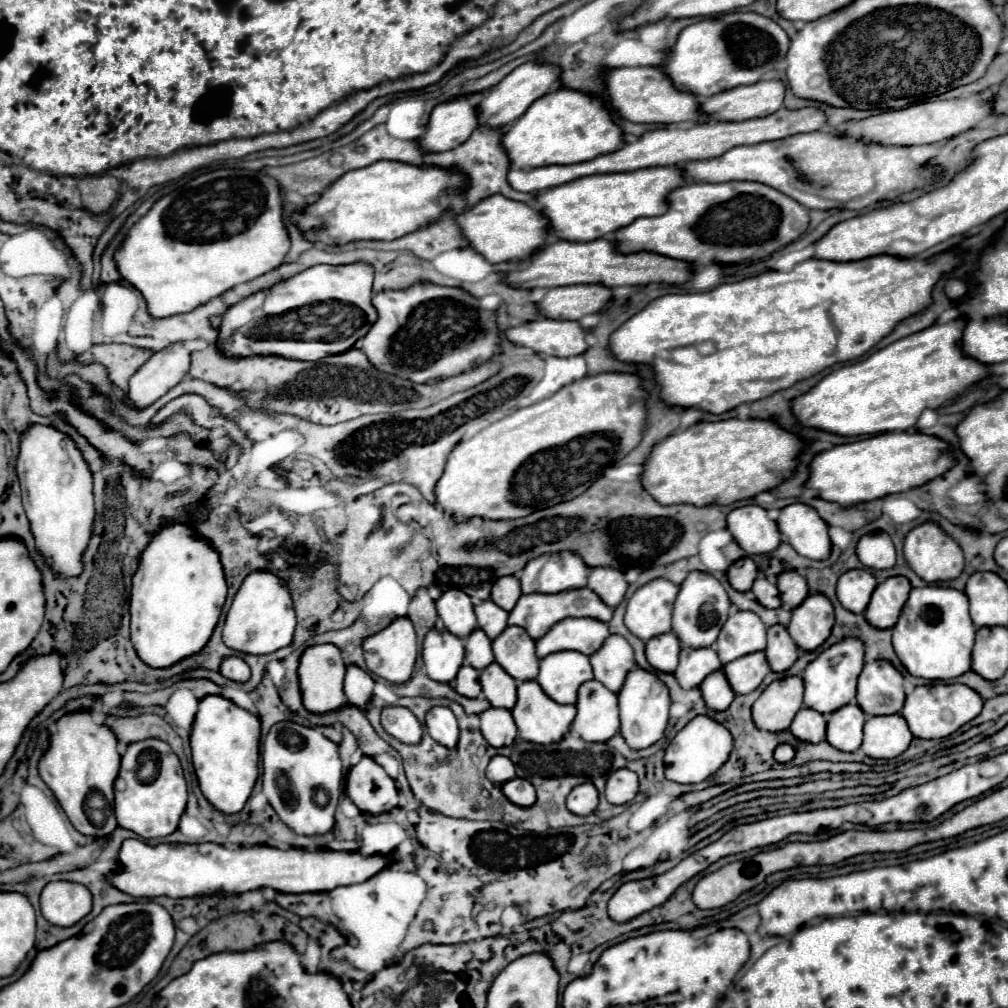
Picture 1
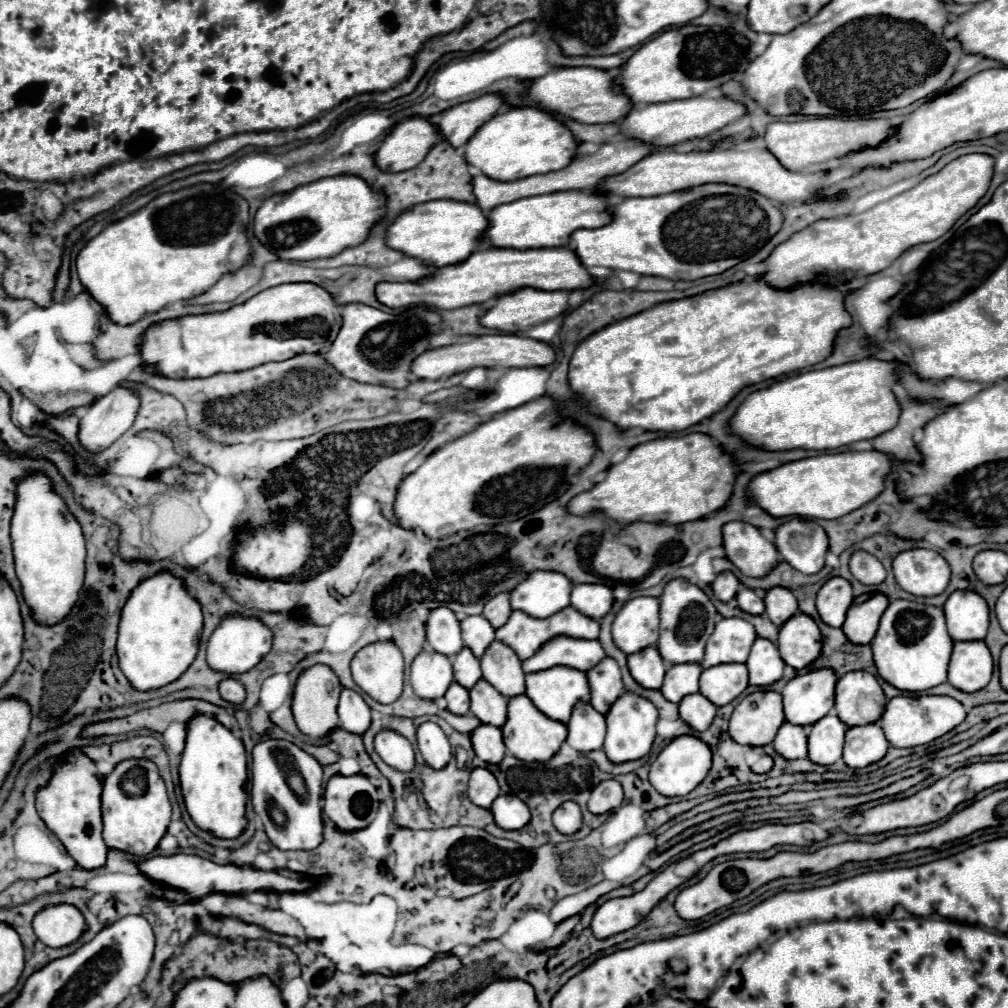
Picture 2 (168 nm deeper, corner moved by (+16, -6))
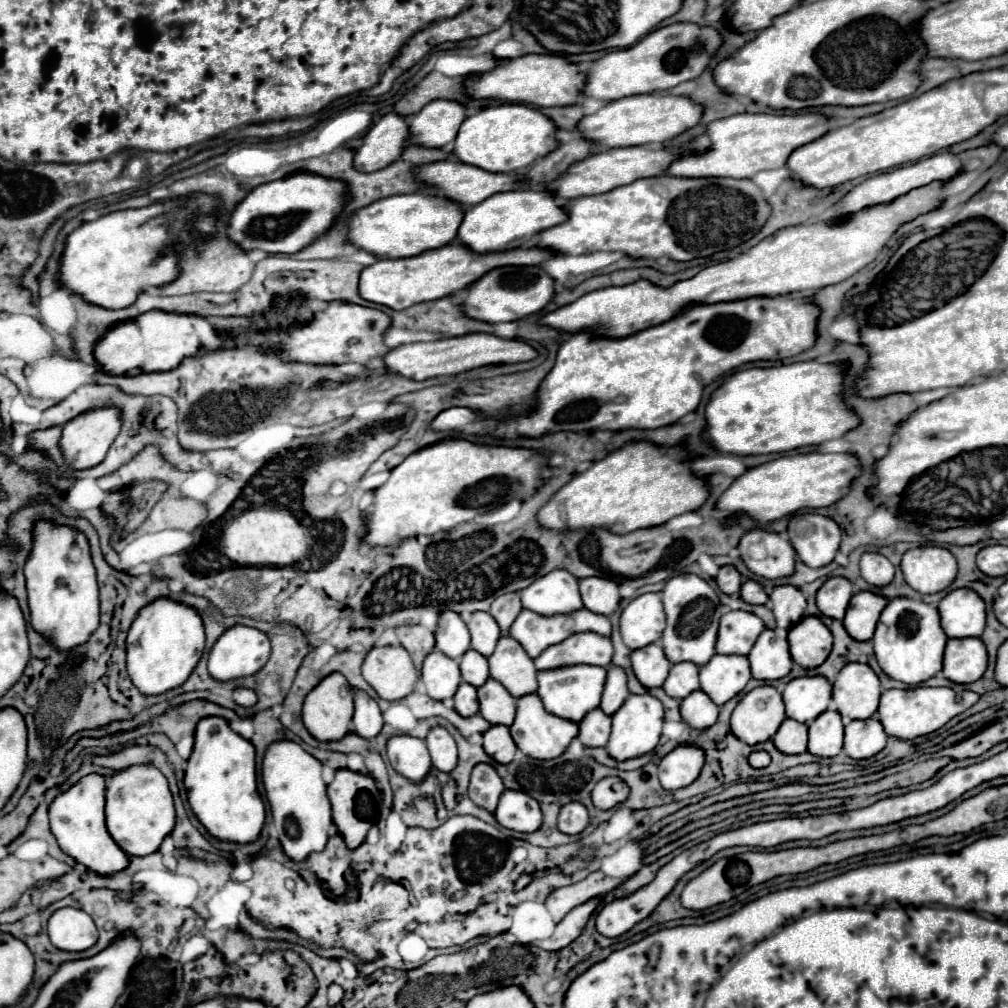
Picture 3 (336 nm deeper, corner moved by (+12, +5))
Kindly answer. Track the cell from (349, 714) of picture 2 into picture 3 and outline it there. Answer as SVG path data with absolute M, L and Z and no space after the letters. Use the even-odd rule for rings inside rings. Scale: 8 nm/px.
M356 689L354 691L354 717L352 717L354 733L366 739L374 739L380 733L382 725L384 721L382 721L378 703L366 691Z

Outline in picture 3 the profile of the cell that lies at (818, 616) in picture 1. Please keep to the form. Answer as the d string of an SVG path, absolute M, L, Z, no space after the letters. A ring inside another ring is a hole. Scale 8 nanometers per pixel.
M806 615L790 627L788 643L794 663L804 669L814 669L826 661L832 649L832 633L828 633L828 627L818 617Z

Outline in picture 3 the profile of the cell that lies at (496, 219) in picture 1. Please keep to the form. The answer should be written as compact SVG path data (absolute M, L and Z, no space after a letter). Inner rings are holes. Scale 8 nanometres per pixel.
M392 195L380 199L358 213L352 215L348 223L348 239L356 247L370 251L378 257L414 257L428 249L440 249L456 241L460 221L464 219L464 209L460 203L444 195Z

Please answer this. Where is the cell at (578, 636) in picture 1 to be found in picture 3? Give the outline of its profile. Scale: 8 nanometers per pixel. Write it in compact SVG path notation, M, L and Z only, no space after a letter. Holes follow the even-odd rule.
M574 633L572 637L550 645L540 657L534 659L538 671L556 669L564 665L600 665L612 663L612 643L608 637L598 633Z

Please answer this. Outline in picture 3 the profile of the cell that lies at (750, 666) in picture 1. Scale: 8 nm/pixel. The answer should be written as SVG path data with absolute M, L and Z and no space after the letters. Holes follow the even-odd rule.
M714 655L700 667L700 687L716 705L738 695L750 677L750 661L744 655Z

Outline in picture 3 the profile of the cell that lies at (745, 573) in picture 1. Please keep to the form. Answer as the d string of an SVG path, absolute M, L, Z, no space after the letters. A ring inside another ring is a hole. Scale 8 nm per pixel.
M724 565L724 567L720 567L720 571L716 575L716 583L718 583L718 587L720 587L722 593L734 595L742 587L742 575L736 571L736 567Z

